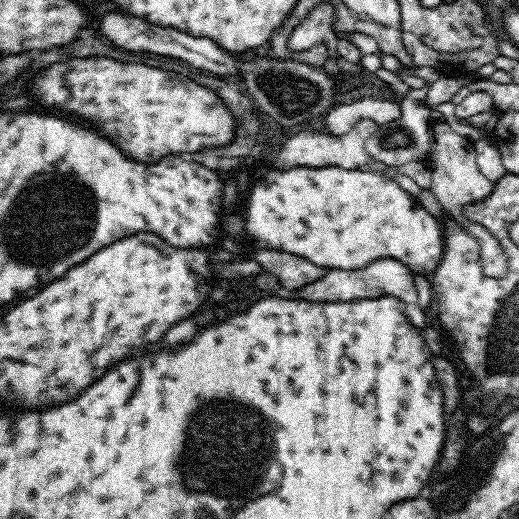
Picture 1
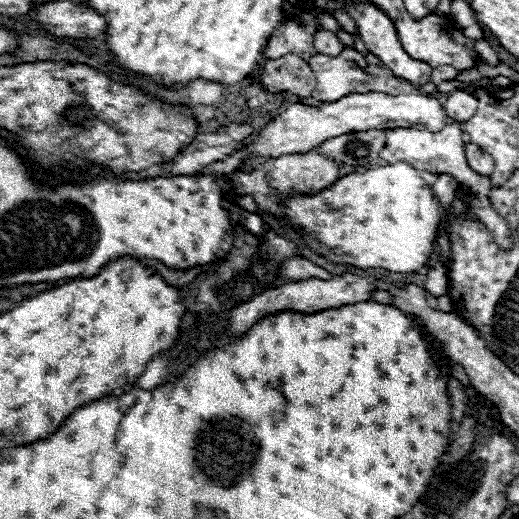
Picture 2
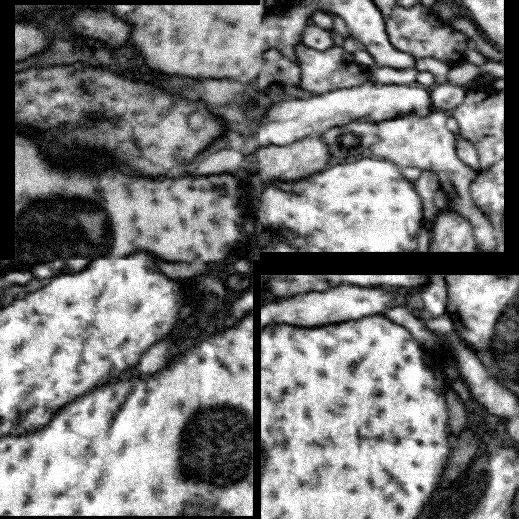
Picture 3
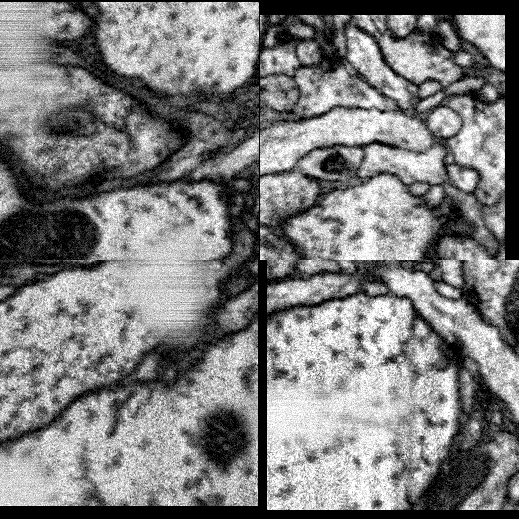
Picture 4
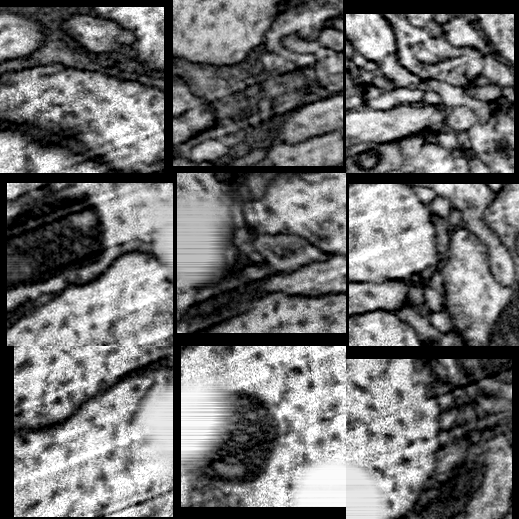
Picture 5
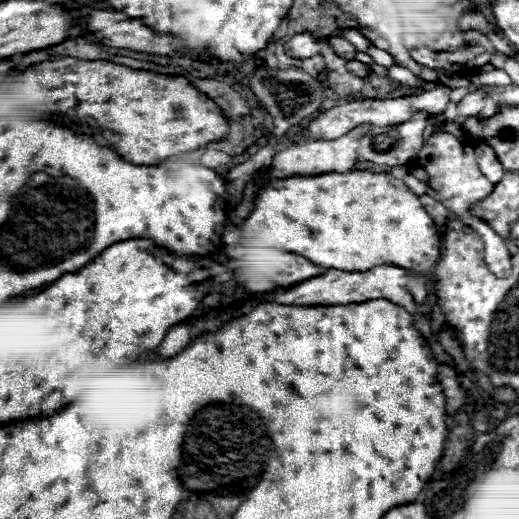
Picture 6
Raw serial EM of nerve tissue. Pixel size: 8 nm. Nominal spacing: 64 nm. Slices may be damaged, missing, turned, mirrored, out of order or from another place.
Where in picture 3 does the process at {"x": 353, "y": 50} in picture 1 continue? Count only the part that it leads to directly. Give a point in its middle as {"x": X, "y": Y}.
{"x": 314, "y": 37}

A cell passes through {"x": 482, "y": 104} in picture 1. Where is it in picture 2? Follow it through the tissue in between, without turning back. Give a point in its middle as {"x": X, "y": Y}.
{"x": 460, "y": 107}

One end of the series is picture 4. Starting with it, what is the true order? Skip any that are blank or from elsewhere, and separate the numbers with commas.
4, 2, 3, 5, 6, 1

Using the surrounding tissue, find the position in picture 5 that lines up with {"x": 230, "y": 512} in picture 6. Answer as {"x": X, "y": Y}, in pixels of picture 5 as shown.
{"x": 237, "y": 500}

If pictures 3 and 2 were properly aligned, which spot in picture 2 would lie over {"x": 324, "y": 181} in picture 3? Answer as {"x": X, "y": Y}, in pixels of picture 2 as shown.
{"x": 339, "y": 189}

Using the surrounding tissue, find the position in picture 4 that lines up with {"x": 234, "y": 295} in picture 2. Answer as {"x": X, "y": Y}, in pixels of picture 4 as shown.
{"x": 232, "y": 281}

